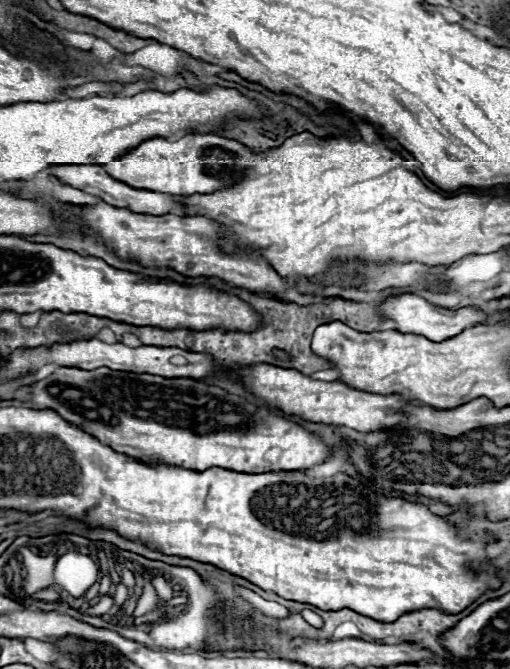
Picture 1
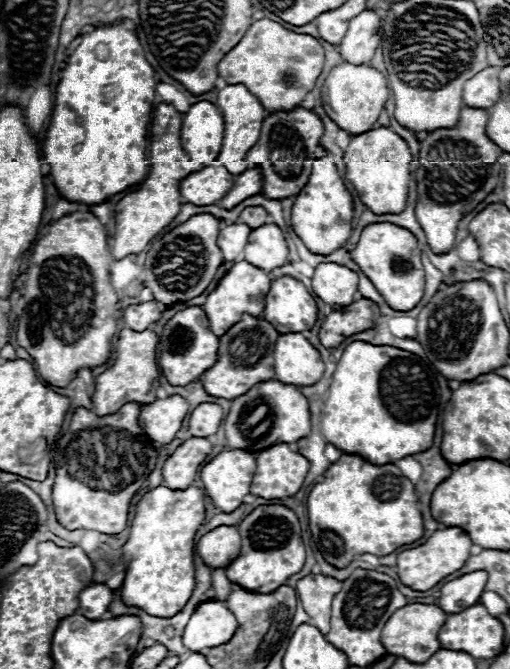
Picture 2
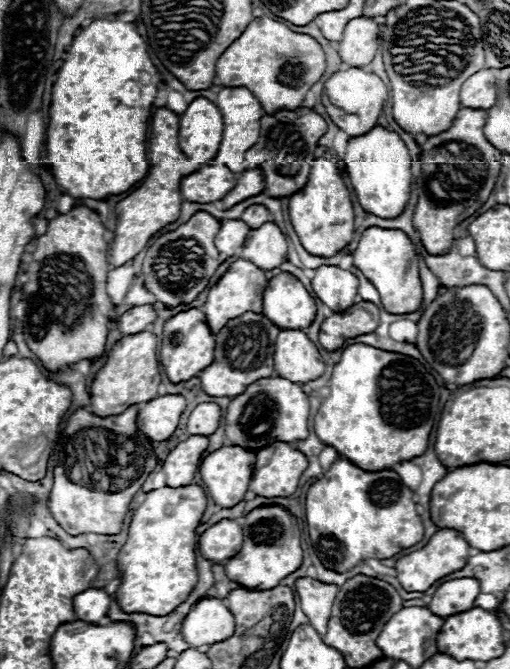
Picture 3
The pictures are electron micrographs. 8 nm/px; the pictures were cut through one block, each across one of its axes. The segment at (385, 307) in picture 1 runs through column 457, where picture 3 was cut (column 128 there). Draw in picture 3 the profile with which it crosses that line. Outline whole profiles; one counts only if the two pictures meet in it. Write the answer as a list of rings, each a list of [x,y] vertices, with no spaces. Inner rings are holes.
[[[152,304],[134,306],[134,308],[126,310],[126,312],[118,318],[118,330],[120,330],[122,336],[138,334],[138,332],[146,330],[146,326],[152,324],[154,320],[156,320],[156,312],[154,312]]]

